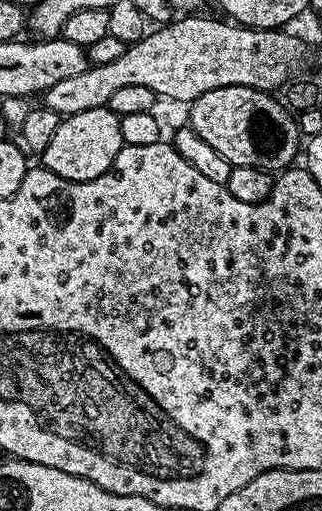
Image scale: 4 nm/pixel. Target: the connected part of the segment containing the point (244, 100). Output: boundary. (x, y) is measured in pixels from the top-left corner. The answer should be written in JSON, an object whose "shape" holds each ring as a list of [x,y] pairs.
{"shape":[[[222,87],[197,97],[190,104],[189,111],[189,126],[197,133],[197,137],[213,145],[213,149],[217,149],[217,153],[221,153],[221,157],[225,157],[232,167],[256,167],[262,171],[279,173],[296,162],[295,154],[298,151],[300,154],[301,136],[296,116],[282,107],[274,94],[252,87]]]}

